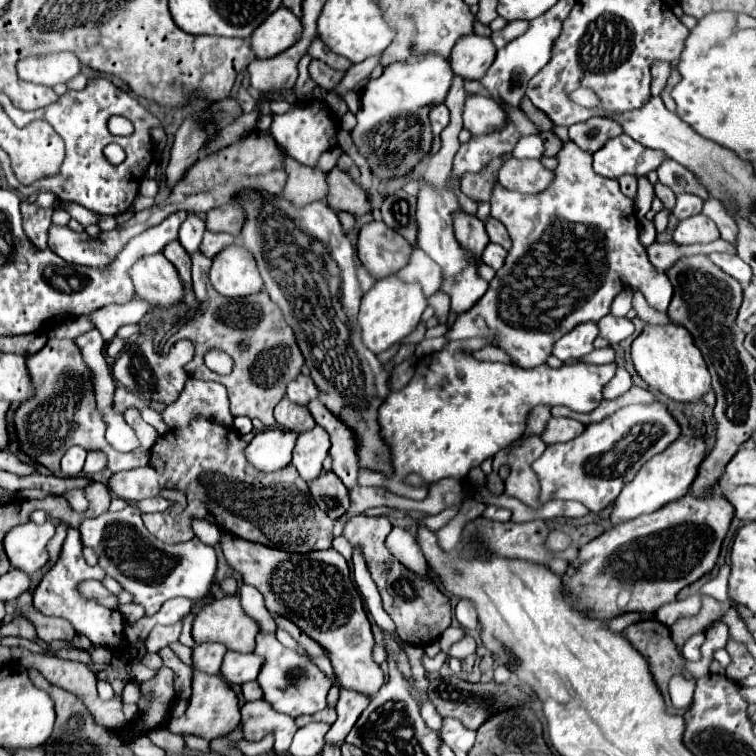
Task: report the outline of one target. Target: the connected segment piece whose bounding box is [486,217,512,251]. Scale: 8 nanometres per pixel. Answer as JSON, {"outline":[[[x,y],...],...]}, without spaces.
{"outline":[[[490,217],[490,219],[486,221],[486,233],[488,233],[488,237],[490,237],[492,243],[498,243],[498,245],[502,245],[506,251],[510,251],[512,239],[510,239],[506,227],[500,225],[498,219],[492,219],[492,217]]]}

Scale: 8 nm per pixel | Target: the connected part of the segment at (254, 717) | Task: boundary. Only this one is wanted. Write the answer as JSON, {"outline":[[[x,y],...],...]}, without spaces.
{"outline":[[[266,699],[246,703],[242,707],[242,723],[244,723],[244,739],[248,741],[260,741],[268,733],[272,733],[276,755],[284,755],[288,751],[292,737],[298,731],[294,719],[274,711]]]}

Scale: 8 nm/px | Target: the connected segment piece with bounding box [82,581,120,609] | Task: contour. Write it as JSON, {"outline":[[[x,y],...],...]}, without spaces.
{"outline":[[[86,581],[86,583],[82,583],[82,595],[88,597],[88,599],[98,601],[100,605],[106,605],[108,609],[118,609],[120,607],[118,597],[112,595],[100,581]]]}

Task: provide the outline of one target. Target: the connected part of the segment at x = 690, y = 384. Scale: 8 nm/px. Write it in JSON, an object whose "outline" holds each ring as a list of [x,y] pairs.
{"outline":[[[644,325],[644,331],[632,343],[632,361],[638,375],[650,385],[650,389],[660,391],[674,401],[698,403],[712,389],[712,377],[702,359],[702,353],[694,345],[690,333],[680,325]]]}

